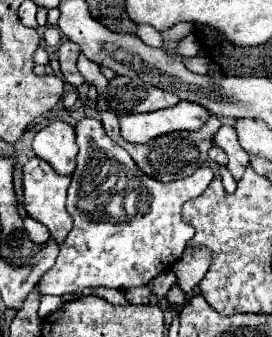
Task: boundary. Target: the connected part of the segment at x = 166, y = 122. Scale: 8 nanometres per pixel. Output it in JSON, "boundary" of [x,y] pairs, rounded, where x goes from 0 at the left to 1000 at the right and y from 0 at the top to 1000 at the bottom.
{"boundary":[[[662,300],[647,318],[588,323],[574,335],[441,341],[441,395],[478,424],[544,424],[551,412],[625,389],[728,389],[779,347],[743,312]]]}

